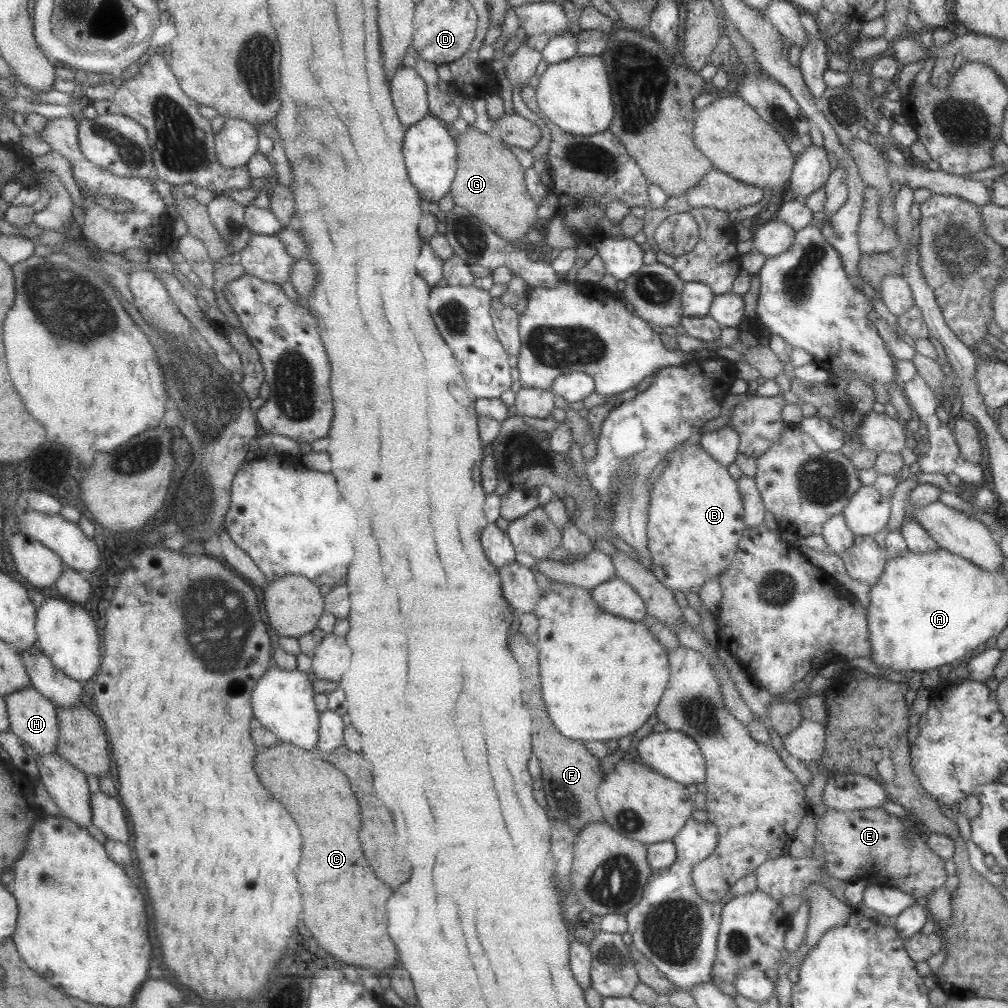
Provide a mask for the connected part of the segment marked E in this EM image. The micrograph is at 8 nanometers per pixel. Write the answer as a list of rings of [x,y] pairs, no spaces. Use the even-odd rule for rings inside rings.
[[[880,806],[845,812],[826,807],[822,816],[814,817],[814,836],[823,850],[825,872],[829,876],[845,882],[853,882],[859,877],[869,883],[887,884],[920,902],[934,888],[944,885],[947,878],[944,861],[931,852],[925,838],[908,832],[899,817],[885,813]]]

